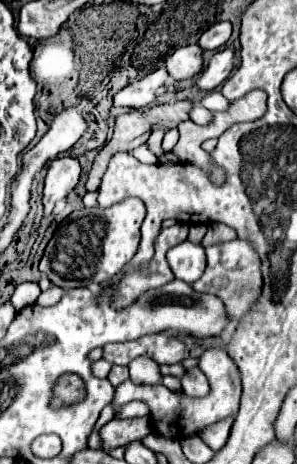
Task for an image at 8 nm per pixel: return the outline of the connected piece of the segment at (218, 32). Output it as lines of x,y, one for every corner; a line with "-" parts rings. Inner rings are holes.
218,22
214,26
210,26
206,32
202,32
198,46
202,46
204,50
216,50
220,48
232,34
232,24
230,22

